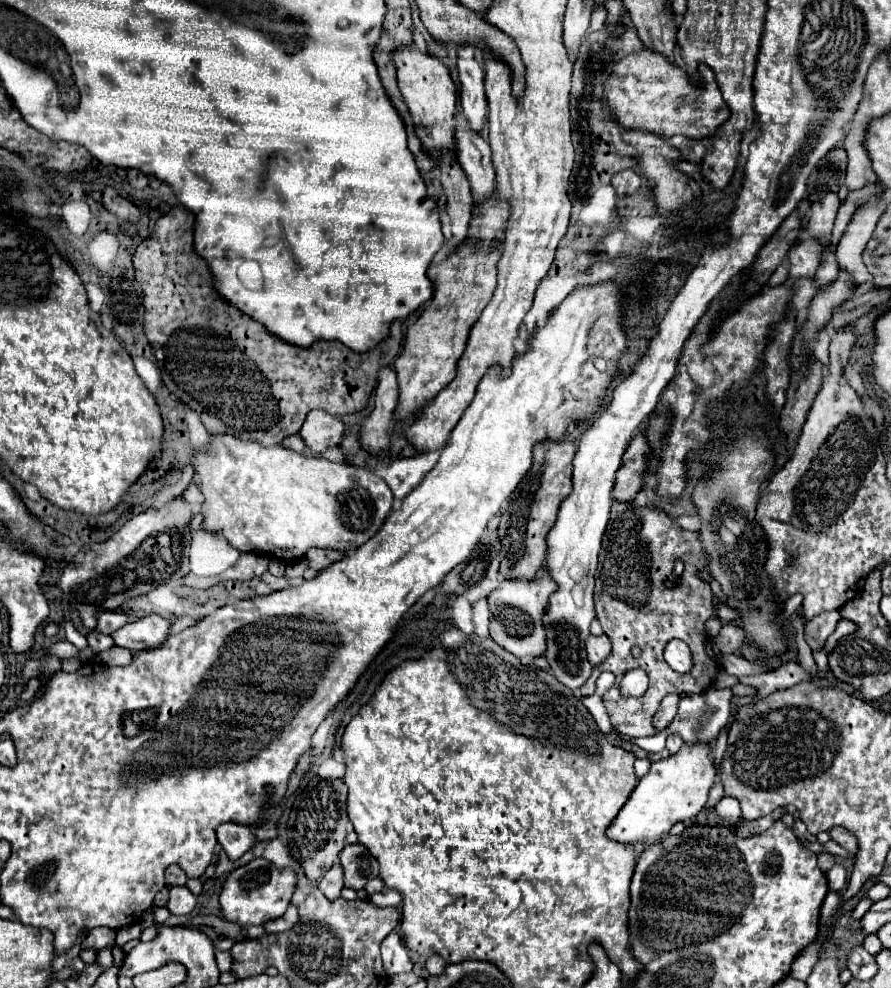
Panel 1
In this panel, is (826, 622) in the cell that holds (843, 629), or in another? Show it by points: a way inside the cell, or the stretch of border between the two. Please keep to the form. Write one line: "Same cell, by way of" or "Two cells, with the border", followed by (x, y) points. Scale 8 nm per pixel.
Two cells, with the border (825, 647), (825, 643), (828, 641), (828, 638), (834, 633), (834, 630), (836, 629), (836, 626), (838, 625), (838, 622), (841, 620), (841, 618)

